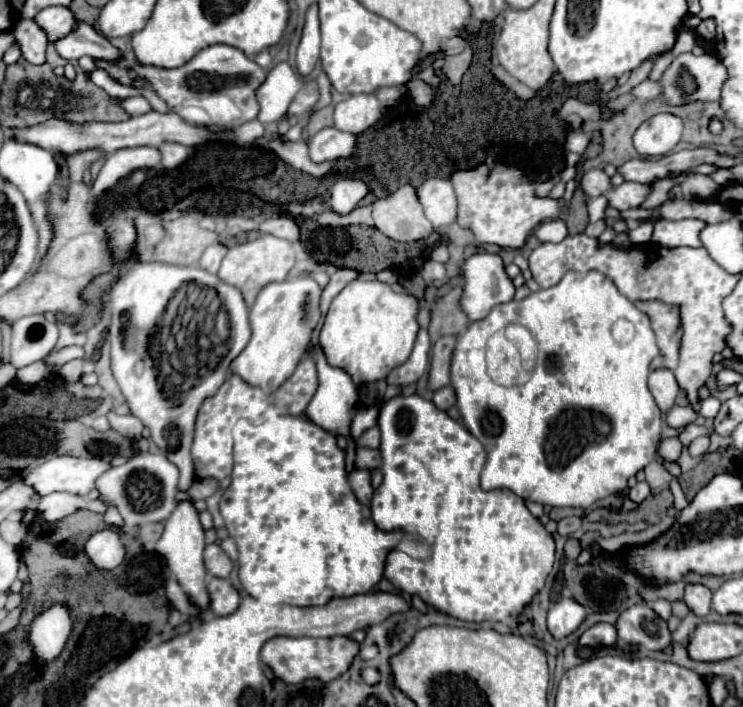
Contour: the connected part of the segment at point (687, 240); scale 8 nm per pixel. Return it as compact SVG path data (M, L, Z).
M660 219L654 223L652 239L664 247L700 247L698 233L704 229L706 223L698 219L682 219L682 221L666 221Z

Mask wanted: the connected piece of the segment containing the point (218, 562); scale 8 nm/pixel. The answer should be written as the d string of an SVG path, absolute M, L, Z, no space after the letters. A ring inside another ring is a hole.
M212 543L212 545L206 545L206 551L204 551L204 563L206 563L206 569L212 577L222 577L226 579L232 571L232 561L230 557L222 551L222 547L218 543Z

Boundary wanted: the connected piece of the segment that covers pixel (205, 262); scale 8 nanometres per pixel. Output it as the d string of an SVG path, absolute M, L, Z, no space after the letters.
M222 243L210 245L204 251L202 259L200 259L200 267L206 269L206 271L210 271L210 273L216 273L220 269L220 263L222 263L222 259L224 259L226 253L228 253L228 247L226 245L222 245Z

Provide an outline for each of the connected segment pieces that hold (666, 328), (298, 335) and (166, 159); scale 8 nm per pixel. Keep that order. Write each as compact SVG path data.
M640 301L636 303L644 311L656 333L660 355L652 361L652 369L676 369L678 365L678 347L680 347L680 313L678 307L666 305L660 301Z
M312 277L286 279L264 287L250 309L252 339L230 363L230 373L240 375L248 385L260 387L266 395L274 393L292 375L296 363L308 355L312 333L320 321L320 295L322 289Z
M168 143L168 145L162 145L160 149L162 149L162 167L168 171L180 167L180 163L184 163L184 159L188 159L190 155L188 147L180 143Z

